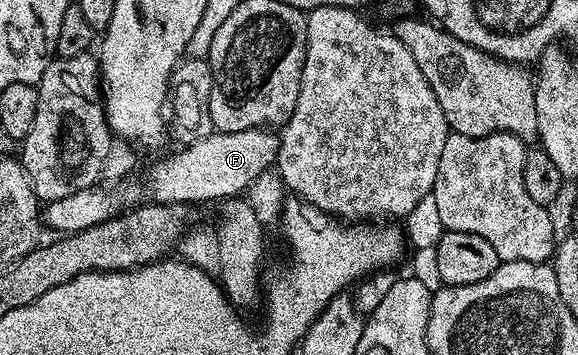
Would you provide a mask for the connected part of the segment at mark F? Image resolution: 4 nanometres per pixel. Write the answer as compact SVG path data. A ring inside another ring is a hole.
M265 128L248 129L239 133L209 133L204 139L189 142L179 153L158 161L146 173L142 181L142 193L147 202L153 203L157 197L174 197L183 203L195 203L194 201L221 202L227 197L242 195L249 190L251 183L267 172L278 159L279 134L267 131Z

